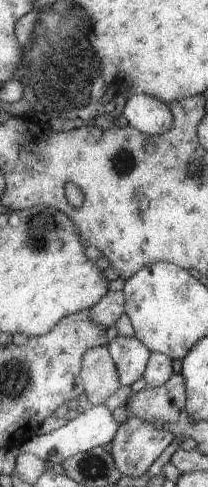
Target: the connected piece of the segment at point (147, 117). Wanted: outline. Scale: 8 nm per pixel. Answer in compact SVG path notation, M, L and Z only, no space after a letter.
M131 96L122 112L130 127L149 135L163 135L173 125L173 114L169 105L153 96Z

